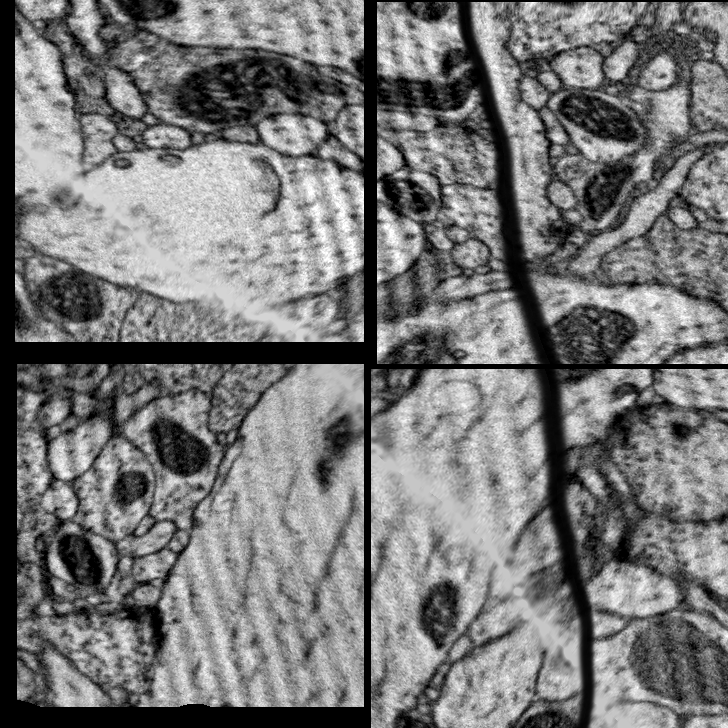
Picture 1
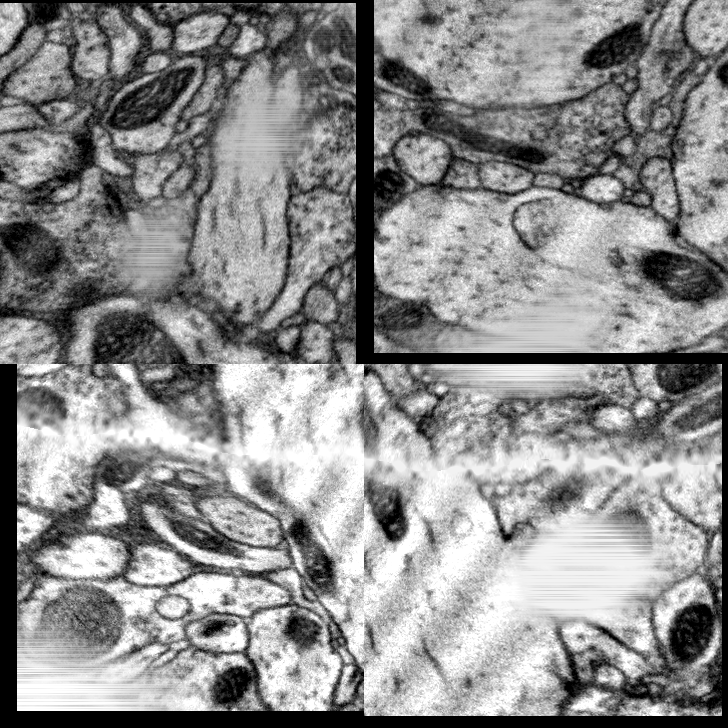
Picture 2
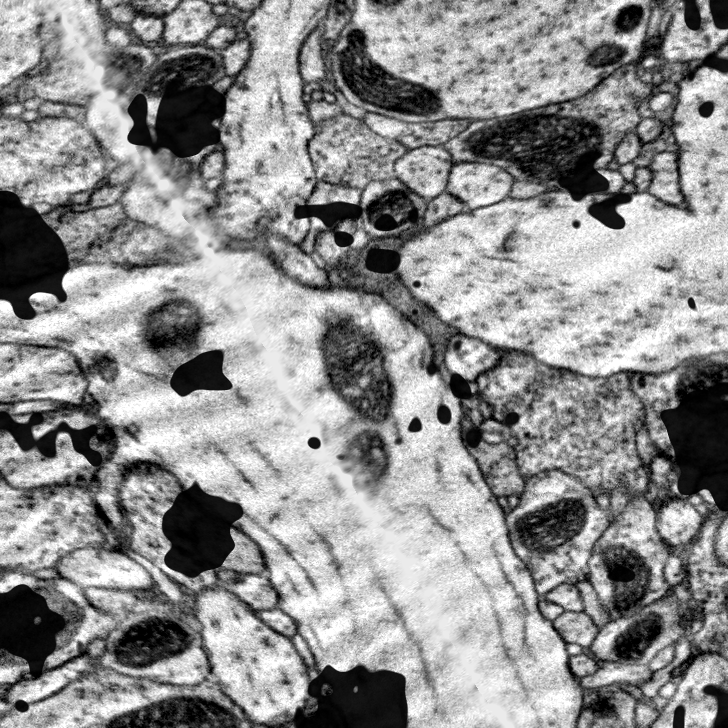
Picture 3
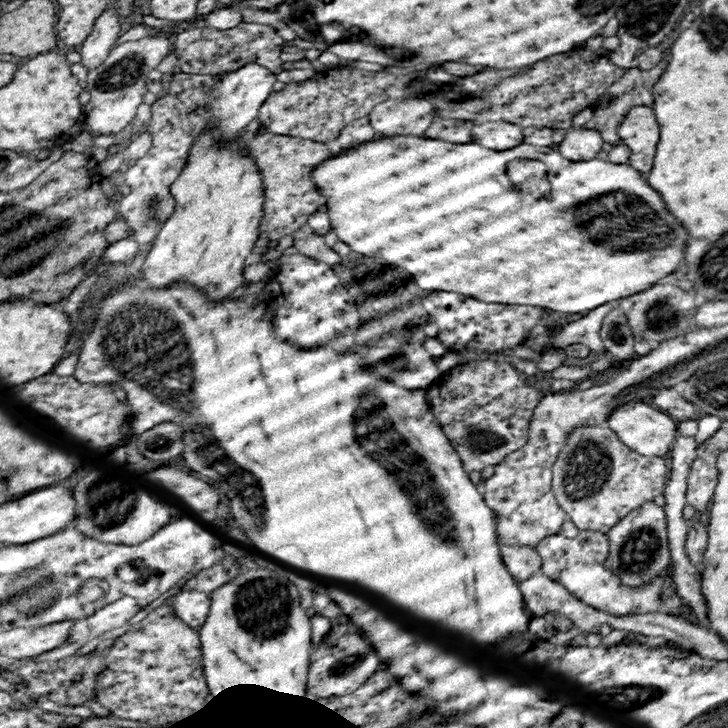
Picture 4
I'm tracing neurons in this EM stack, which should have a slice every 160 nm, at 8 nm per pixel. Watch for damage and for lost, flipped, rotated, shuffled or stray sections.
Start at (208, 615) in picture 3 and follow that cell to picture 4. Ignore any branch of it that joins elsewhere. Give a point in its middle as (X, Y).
(256, 643)

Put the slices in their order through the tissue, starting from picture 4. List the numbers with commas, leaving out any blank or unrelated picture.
4, 2, 1, 3

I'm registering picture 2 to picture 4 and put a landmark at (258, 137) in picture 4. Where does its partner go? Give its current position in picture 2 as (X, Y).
(282, 183)

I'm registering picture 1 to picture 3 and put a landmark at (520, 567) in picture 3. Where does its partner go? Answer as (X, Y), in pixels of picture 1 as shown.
(208, 503)

